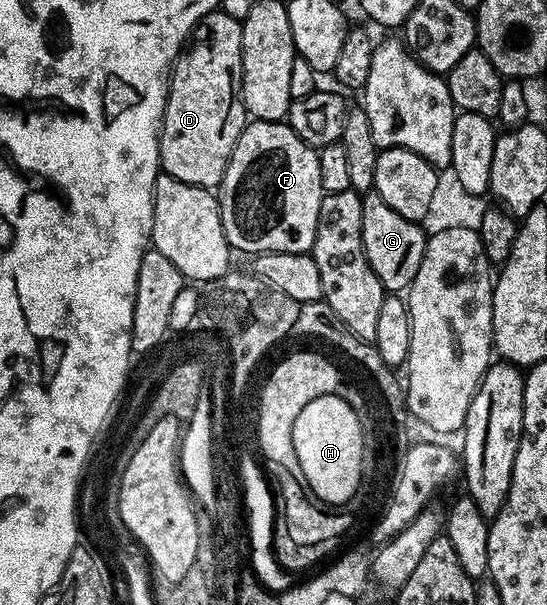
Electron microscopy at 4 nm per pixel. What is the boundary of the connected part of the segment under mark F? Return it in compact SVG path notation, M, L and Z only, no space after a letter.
M248 120L246 127L241 131L241 139L237 139L237 143L233 147L233 155L227 164L227 170L223 176L223 184L218 186L217 189L219 214L221 215L223 230L227 236L227 244L231 246L232 250L239 252L240 249L243 253L251 253L250 255L258 255L260 253L310 253L313 247L313 239L317 235L317 223L321 215L323 194L319 154L314 148L302 141L291 129L290 125L283 121Z

